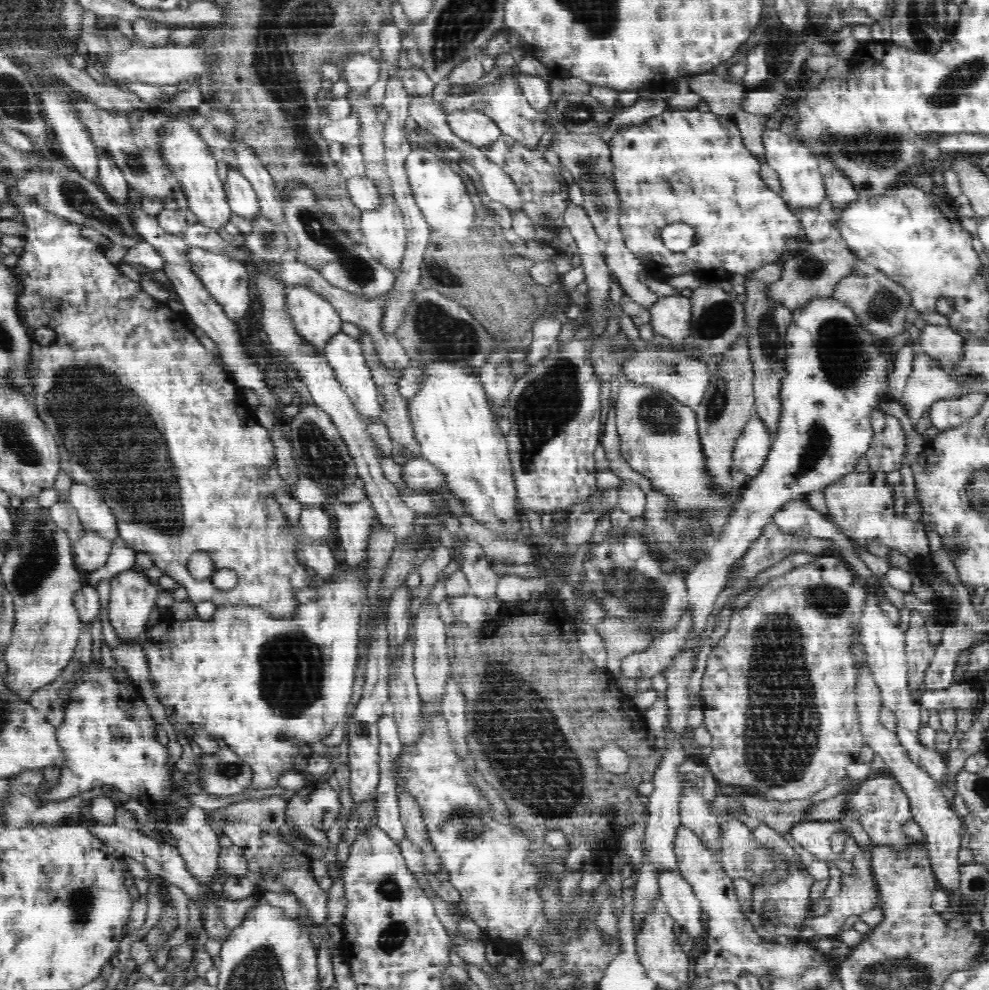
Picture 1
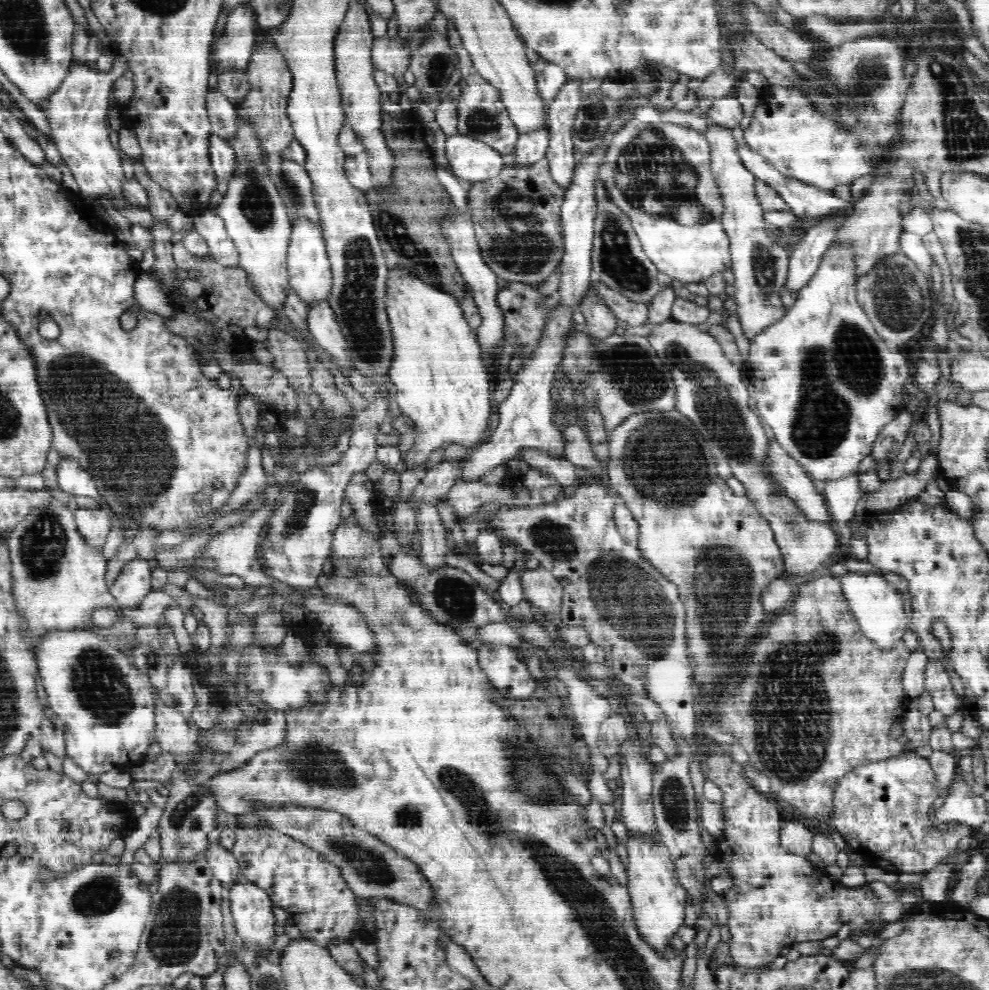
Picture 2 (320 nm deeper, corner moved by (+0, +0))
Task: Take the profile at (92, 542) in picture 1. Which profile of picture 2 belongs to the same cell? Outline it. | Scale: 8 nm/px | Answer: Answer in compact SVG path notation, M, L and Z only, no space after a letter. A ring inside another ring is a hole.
M80 508L74 511L77 531L91 548L102 547L110 530L112 516L103 508Z

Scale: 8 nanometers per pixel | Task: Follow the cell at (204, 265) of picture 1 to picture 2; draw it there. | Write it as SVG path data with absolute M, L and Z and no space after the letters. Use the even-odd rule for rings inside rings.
M214 211L195 215L193 217L193 229L206 240L210 253L208 257L211 260L226 267L238 267L239 254L234 243L228 236L225 222Z

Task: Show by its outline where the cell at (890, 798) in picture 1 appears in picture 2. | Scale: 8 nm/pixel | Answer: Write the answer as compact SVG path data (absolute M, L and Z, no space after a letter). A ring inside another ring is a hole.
M914 749L894 759L882 759L854 768L846 774L834 794L834 815L831 824L848 843L848 849L865 860L867 865L880 866L886 871L902 874L927 873L950 855L959 853L958 844L964 837L970 837L973 828L952 825L948 831L936 825L930 811L936 799L942 797L936 789L934 772L928 758L916 755Z

